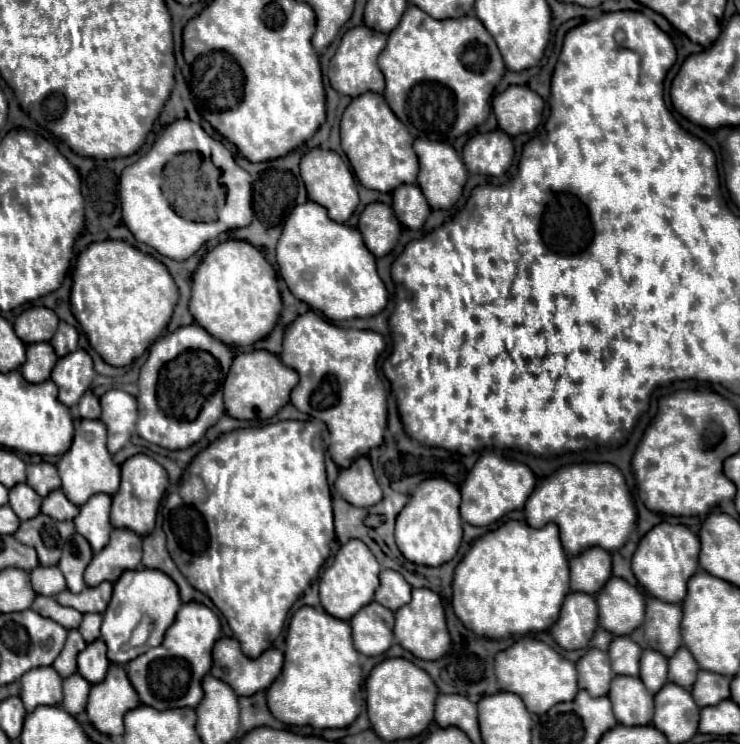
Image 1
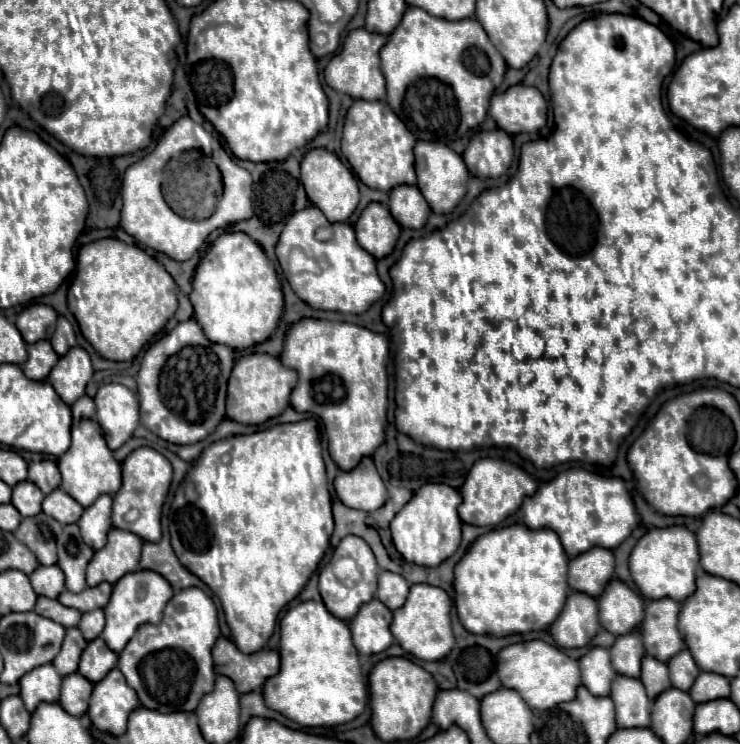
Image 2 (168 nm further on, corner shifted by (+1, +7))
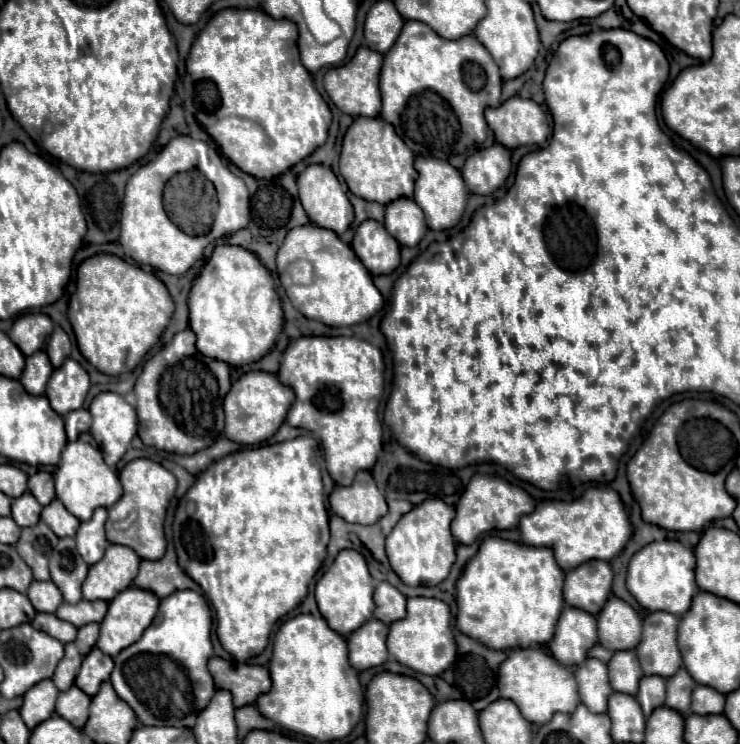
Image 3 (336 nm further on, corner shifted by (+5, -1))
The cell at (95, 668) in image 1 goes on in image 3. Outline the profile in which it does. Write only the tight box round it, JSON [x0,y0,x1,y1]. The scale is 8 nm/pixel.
[75,648,113,696]

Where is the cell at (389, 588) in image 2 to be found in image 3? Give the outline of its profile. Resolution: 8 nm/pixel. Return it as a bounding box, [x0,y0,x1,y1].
[375,582,407,624]

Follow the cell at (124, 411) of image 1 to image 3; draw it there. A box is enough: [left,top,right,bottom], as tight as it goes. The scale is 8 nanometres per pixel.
[89,392,137,468]

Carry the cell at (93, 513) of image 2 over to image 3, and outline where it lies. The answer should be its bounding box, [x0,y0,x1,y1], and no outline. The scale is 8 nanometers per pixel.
[77,508,109,566]

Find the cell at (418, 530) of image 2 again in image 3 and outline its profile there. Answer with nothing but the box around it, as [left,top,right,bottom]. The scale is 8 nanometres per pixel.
[385,500,455,586]

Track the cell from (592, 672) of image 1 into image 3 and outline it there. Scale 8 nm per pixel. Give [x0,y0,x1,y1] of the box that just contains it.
[575,658,613,712]

